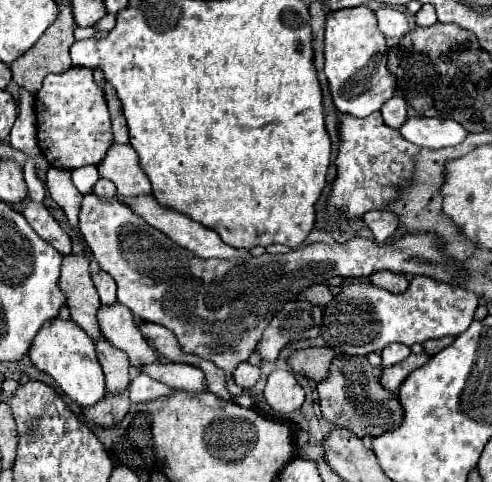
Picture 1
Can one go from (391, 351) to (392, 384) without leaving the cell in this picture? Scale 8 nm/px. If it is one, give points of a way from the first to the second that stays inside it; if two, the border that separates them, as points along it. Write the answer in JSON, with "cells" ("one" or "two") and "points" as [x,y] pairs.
{"cells":"two","points":[[383,368],[401,363],[411,353]]}

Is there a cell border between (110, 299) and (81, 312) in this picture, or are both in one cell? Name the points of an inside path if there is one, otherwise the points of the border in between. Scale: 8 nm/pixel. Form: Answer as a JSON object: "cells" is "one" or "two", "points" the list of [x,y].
{"cells":"two","points":[[89,256],[90,273],[92,279],[94,280],[96,289],[98,290],[101,305]]}

